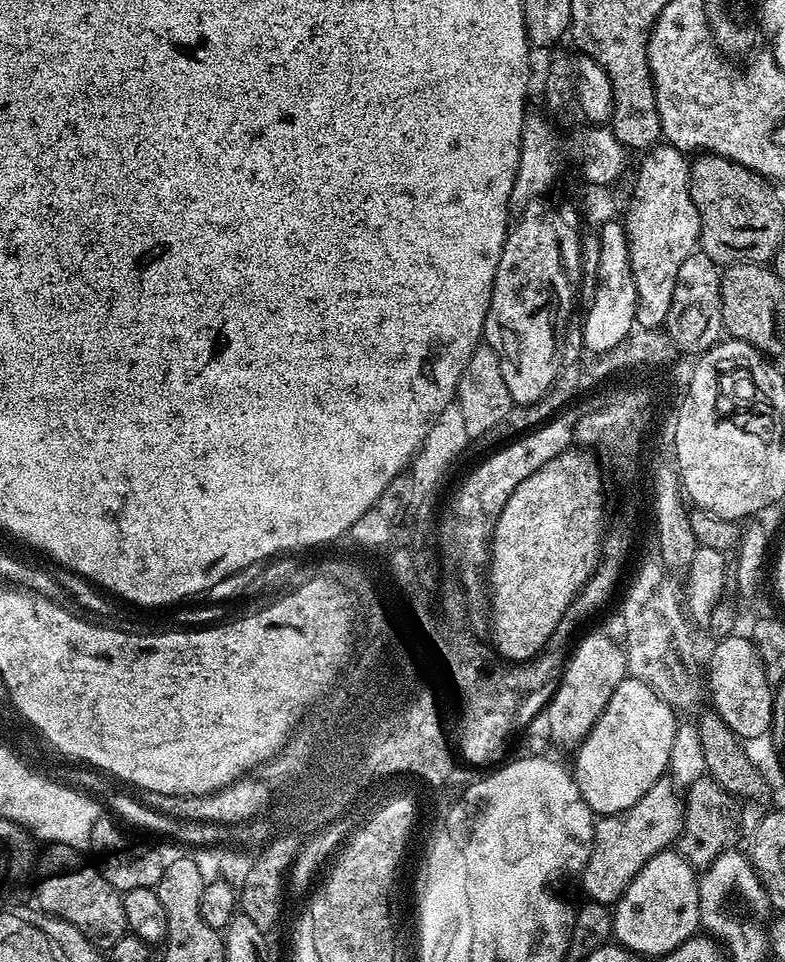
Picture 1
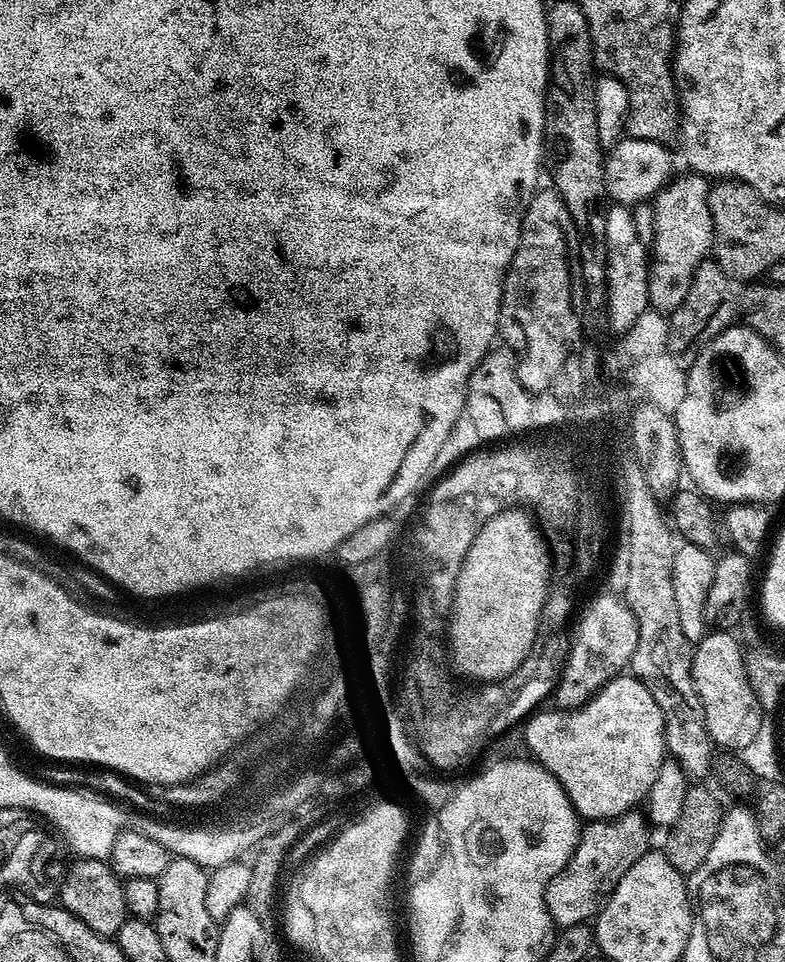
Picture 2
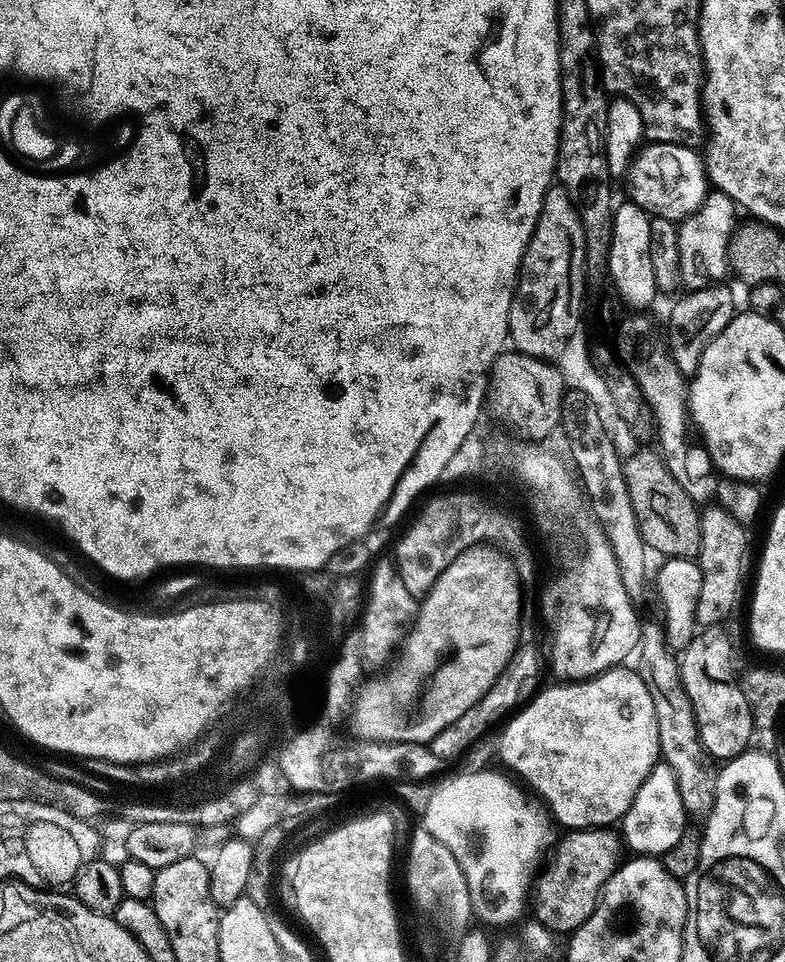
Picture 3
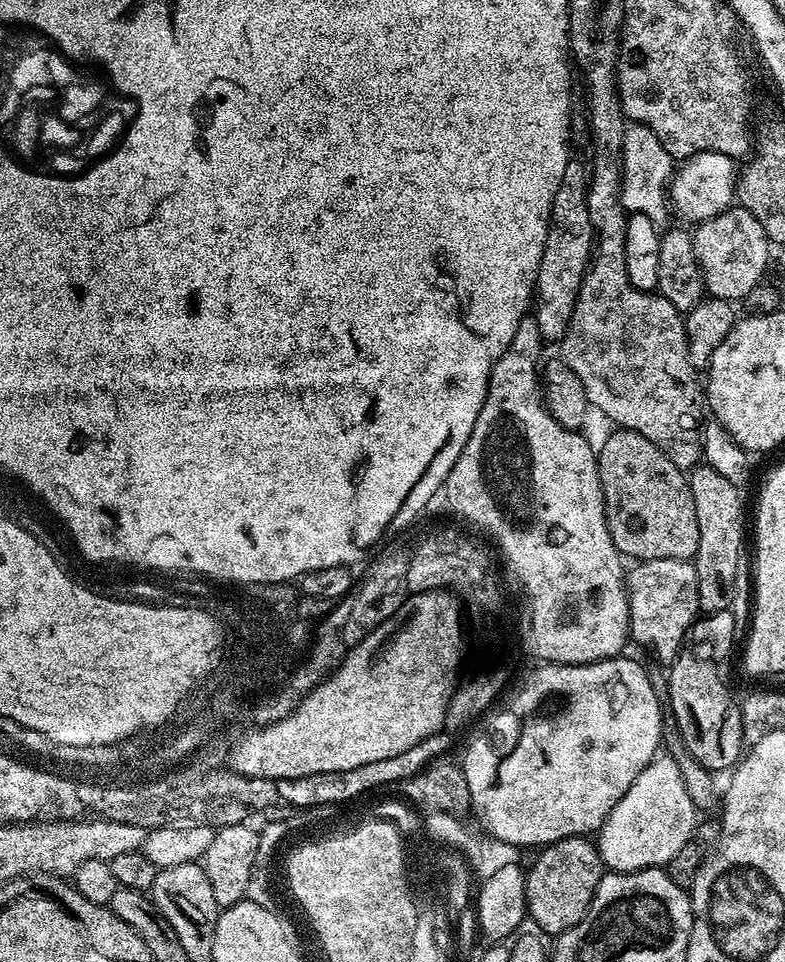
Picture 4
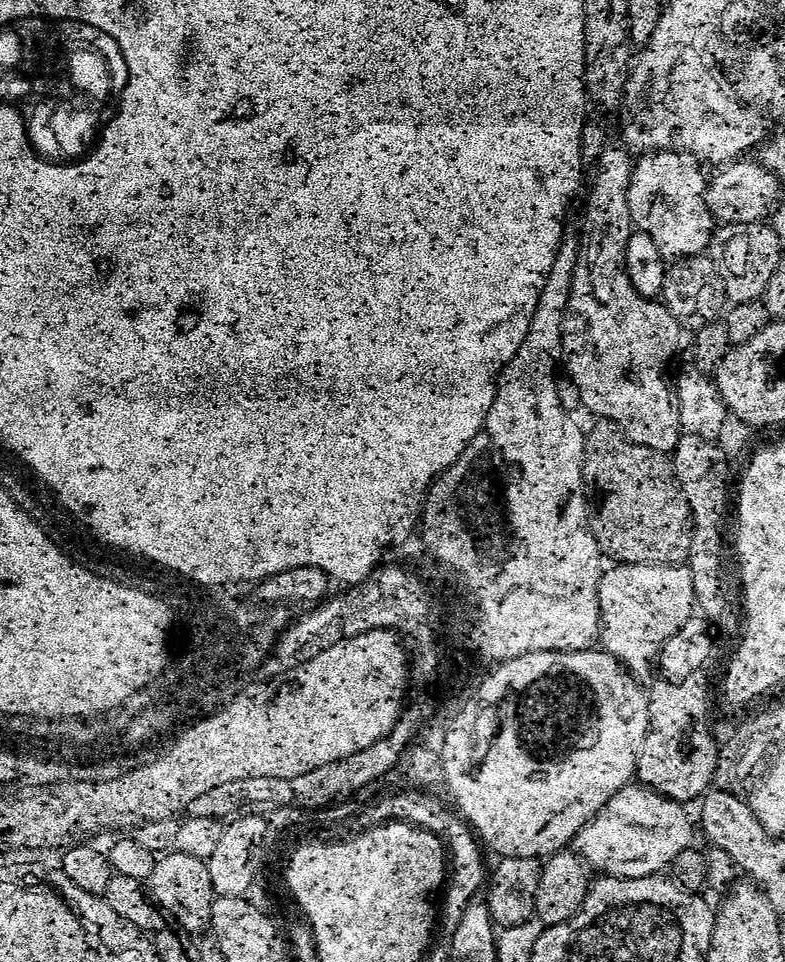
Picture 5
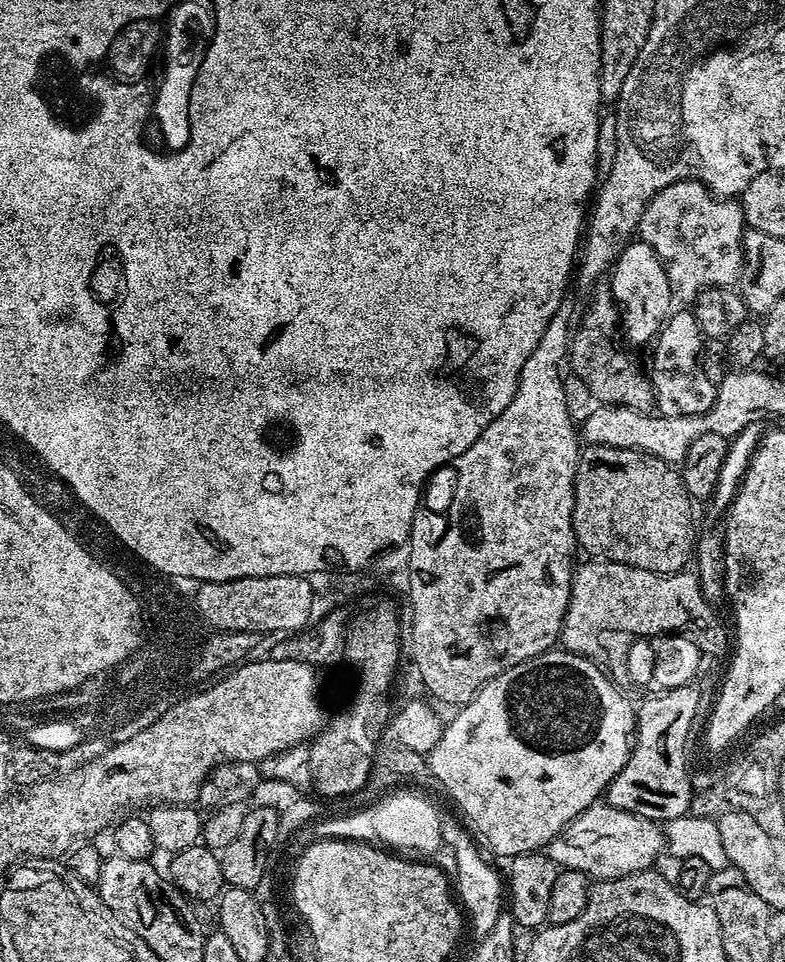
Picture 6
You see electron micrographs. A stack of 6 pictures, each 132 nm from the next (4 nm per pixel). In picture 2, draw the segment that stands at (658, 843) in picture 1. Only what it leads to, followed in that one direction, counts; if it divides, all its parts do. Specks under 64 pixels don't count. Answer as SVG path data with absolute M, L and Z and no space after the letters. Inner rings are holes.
M640 810L623 812L621 816L616 816L612 820L593 820L581 827L580 841L576 844L570 862L566 862L562 871L546 886L544 895L546 910L552 916L553 925L569 928L575 924L588 924L599 913L600 909L604 907L606 897L615 890L618 882L622 882L626 870L630 870L630 866L634 866L634 862L638 862L638 858L642 858L650 851L648 828L650 829L649 821L646 819L645 813Z

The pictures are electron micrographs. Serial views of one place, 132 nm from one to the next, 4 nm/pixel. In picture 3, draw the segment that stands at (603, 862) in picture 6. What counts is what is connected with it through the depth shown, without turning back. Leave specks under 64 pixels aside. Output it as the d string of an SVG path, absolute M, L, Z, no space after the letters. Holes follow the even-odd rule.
M657 763L656 769L642 782L630 810L626 810L622 821L622 840L629 853L663 857L685 834L686 813L682 806L682 794L678 792L676 774L669 764Z

